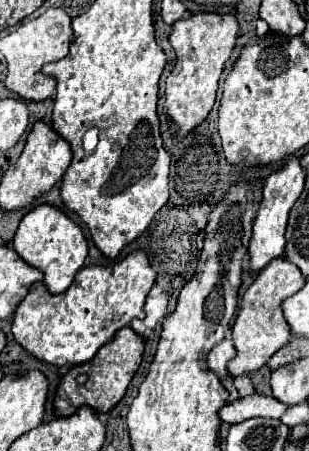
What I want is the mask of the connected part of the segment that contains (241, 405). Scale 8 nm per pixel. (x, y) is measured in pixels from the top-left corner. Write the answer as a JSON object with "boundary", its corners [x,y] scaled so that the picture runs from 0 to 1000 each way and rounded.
{"boundary":[[[796,878],[796,882],[777,882],[770,891],[731,896],[712,909],[712,931],[738,936],[738,940],[770,940],[816,922],[906,927],[932,905],[945,905],[945,900],[932,900],[932,896],[919,900],[887,878]]]}

